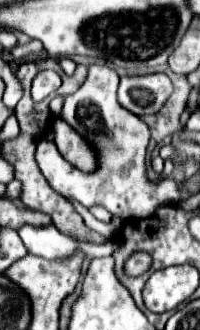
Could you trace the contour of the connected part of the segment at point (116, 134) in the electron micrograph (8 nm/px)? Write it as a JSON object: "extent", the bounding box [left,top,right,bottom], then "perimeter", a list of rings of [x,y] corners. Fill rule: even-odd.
{"extent":[36,65,178,219],"perimeter":[[[92,65],[84,85],[76,93],[68,95],[62,107],[62,115],[66,115],[68,123],[78,121],[72,117],[80,117],[80,127],[76,131],[86,131],[86,141],[94,143],[94,151],[98,151],[98,171],[78,171],[72,163],[66,163],[55,143],[45,138],[38,141],[36,163],[56,193],[76,199],[86,207],[102,205],[114,217],[146,219],[154,215],[158,203],[178,203],[178,183],[172,179],[154,183],[146,177],[146,147],[150,141],[150,129],[140,117],[118,103],[116,89],[118,73],[110,67]]]}

